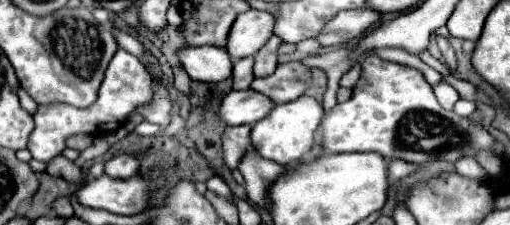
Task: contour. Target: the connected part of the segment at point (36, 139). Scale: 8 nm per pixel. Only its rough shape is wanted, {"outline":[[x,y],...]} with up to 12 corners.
{"outline":[[119,49],[87,109],[39,105],[27,149],[47,163],[71,135],[119,129],[153,99],[151,75]]}

